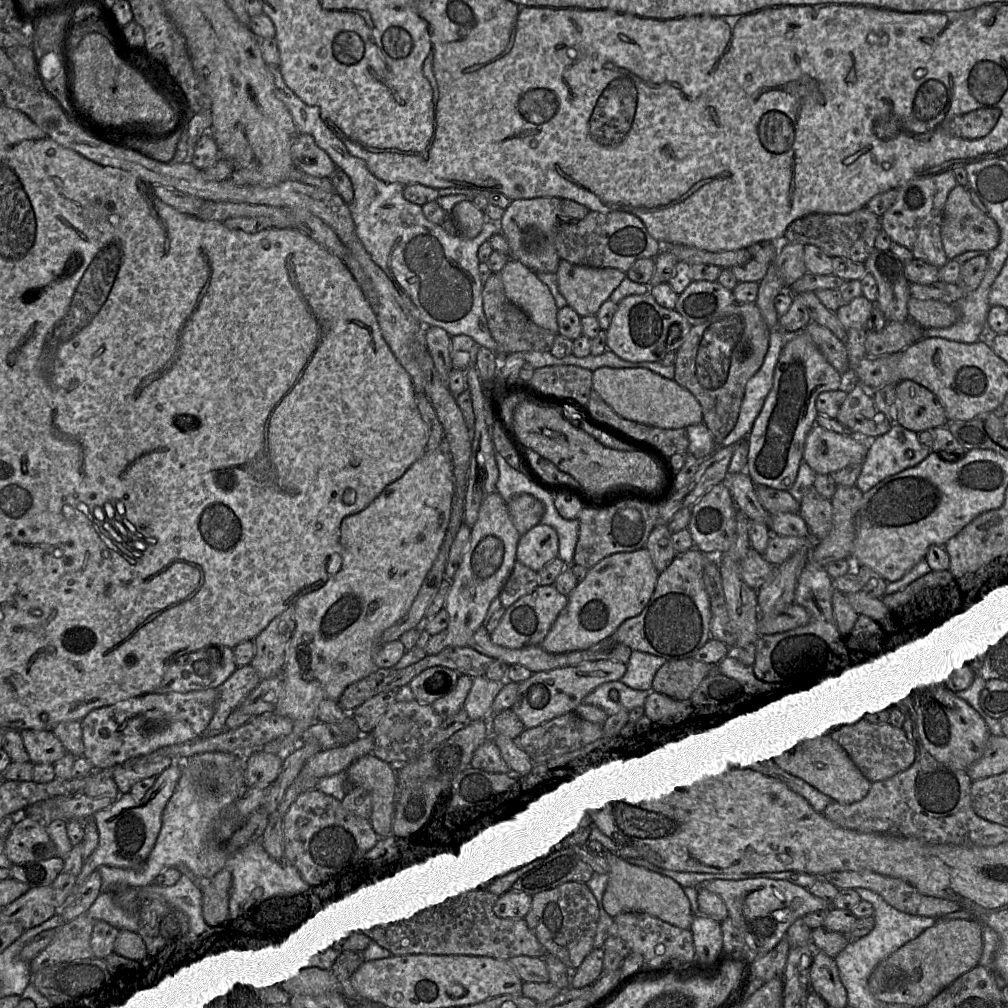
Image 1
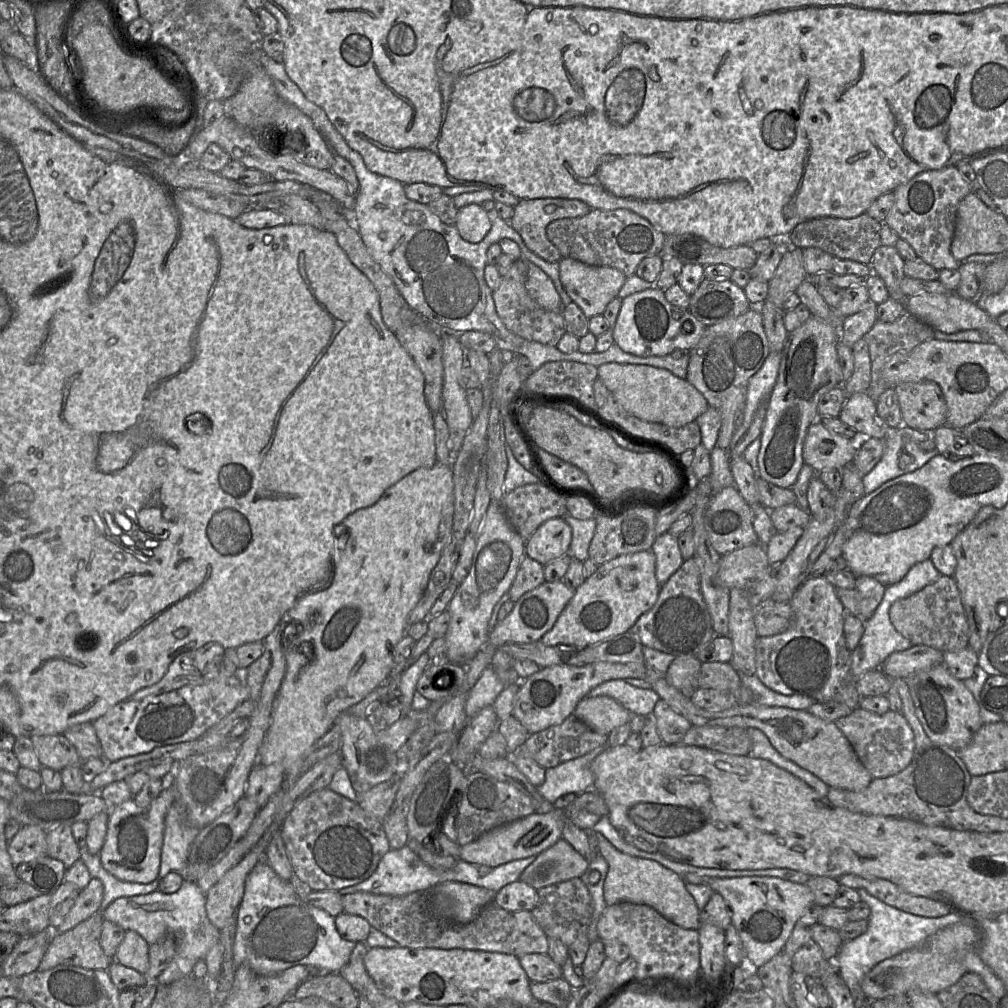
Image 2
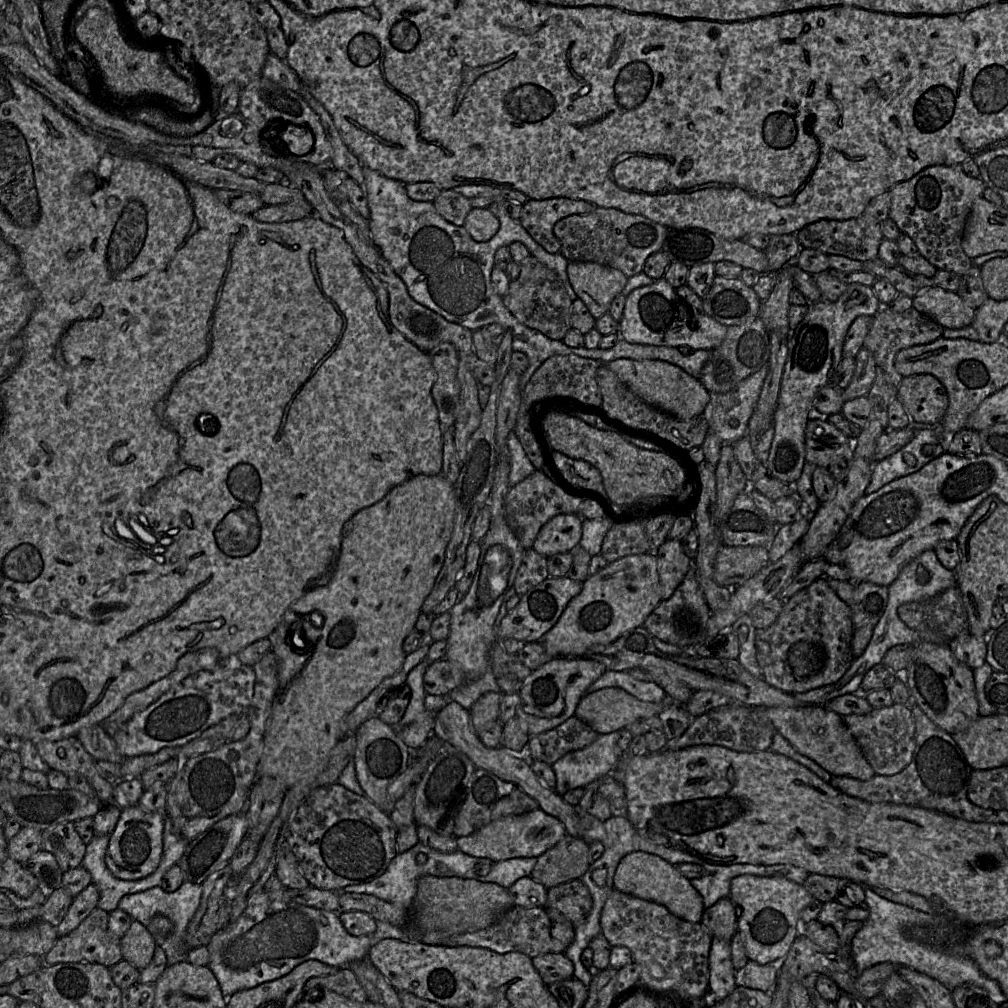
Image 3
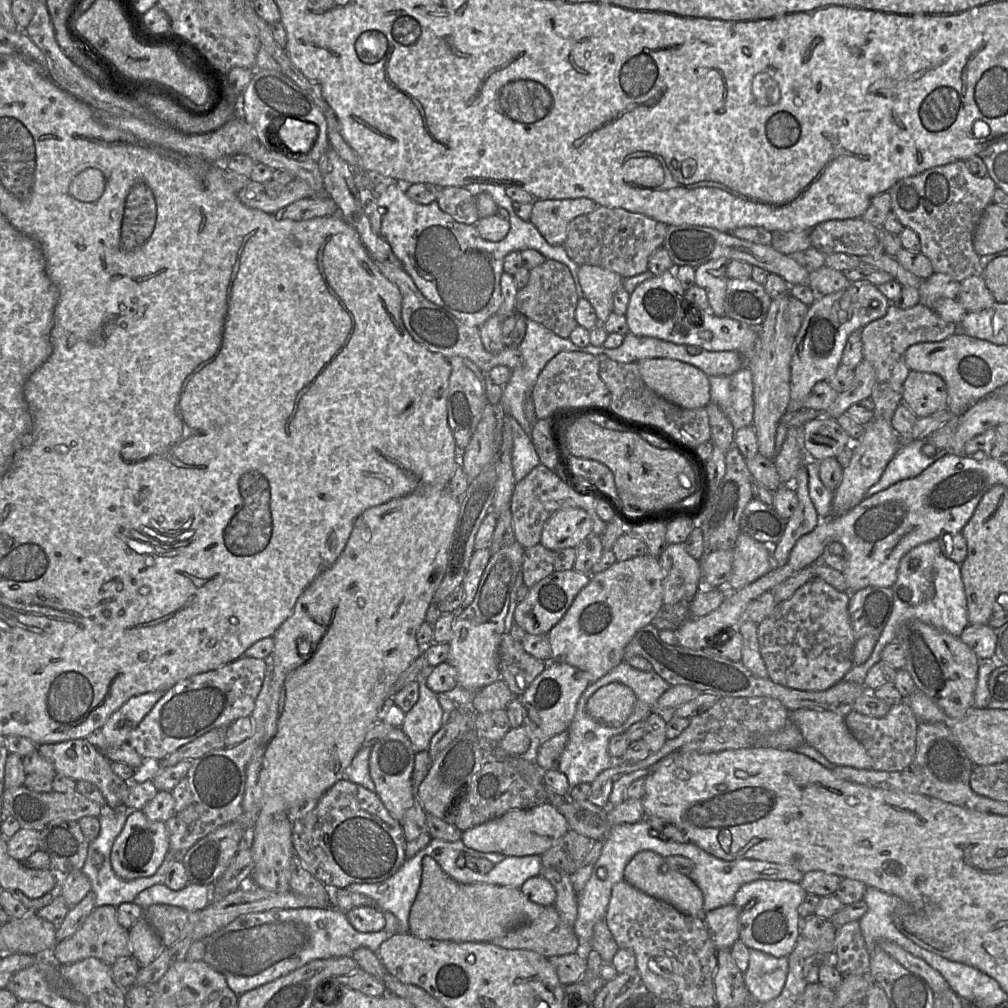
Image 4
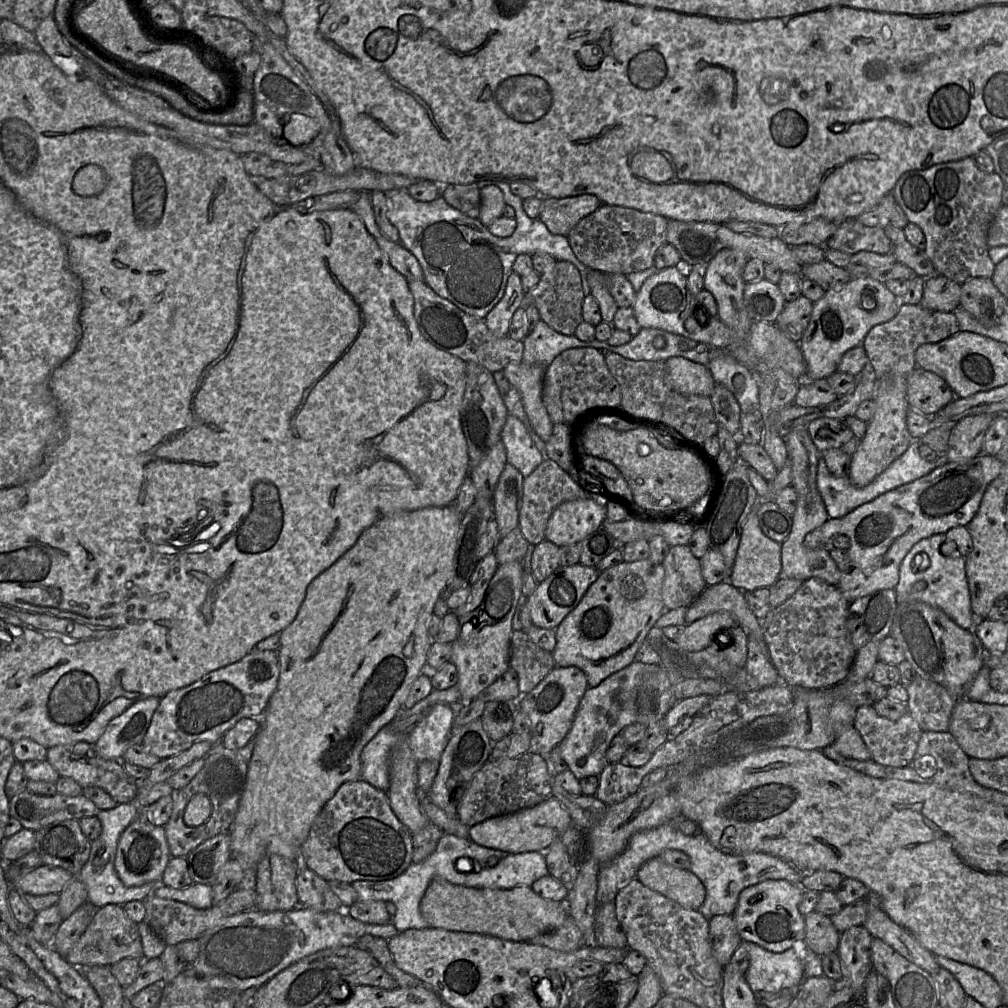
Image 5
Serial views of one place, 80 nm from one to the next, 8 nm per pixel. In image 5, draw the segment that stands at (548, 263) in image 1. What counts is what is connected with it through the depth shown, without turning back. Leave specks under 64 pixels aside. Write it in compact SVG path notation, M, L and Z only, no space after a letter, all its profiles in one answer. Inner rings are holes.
M591 194L565 198L543 197L538 219L552 234L568 236L581 219L593 213L601 205L602 202Z

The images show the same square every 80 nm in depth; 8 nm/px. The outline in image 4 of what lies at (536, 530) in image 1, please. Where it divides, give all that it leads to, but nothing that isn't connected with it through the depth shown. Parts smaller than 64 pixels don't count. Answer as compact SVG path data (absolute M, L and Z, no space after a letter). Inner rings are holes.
M579 508L557 510L545 522L539 544L553 552L576 548L593 532L594 516Z

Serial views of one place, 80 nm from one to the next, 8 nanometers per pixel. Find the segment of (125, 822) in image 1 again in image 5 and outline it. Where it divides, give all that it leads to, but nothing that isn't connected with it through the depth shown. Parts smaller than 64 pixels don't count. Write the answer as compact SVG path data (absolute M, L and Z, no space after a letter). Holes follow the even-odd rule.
M137 817L119 838L114 866L119 878L126 886L141 886L148 882L161 880L171 857L165 828L152 825Z

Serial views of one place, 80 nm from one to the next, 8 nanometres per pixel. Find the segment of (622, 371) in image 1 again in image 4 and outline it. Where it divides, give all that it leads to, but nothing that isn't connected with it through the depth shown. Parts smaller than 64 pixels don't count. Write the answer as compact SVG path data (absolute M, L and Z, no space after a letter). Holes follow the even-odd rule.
M667 358L641 359L631 363L636 363L646 386L669 402L686 409L703 408L710 403L709 378L697 367Z

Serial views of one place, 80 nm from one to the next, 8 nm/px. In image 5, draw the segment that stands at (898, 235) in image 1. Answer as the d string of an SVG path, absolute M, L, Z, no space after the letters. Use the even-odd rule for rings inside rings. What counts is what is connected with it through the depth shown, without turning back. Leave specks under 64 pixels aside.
M972 157L958 161L944 162L924 170L911 170L904 173L892 190L895 202L901 207L910 223L916 224L924 233L925 254L931 260L936 273L963 284L973 277L992 277L995 264L989 257L987 244L988 229L1003 205L1002 193L1005 184L1001 177L980 171Z

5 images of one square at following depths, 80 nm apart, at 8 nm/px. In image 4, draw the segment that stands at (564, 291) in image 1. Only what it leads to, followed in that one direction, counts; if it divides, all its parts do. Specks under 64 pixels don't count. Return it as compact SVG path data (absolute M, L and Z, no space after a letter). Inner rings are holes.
M581 265L578 280L583 292L595 310L598 323L603 323L613 309L613 294L623 285L623 278L610 270L594 265Z

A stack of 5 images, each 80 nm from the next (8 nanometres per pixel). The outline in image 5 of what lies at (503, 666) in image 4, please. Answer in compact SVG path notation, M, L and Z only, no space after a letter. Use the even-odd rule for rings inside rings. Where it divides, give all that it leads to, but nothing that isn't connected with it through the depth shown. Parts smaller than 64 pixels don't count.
M513 630L509 667L518 675L521 695L530 692L556 666L552 652L533 643L523 630Z

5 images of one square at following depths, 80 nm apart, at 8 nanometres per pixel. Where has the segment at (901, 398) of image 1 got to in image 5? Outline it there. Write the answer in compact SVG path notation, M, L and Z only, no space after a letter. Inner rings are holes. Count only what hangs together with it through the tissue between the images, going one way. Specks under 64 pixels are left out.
M920 367L907 377L907 401L910 408L931 417L956 398L947 382L939 375Z

